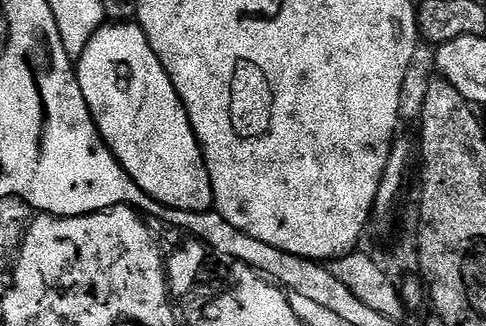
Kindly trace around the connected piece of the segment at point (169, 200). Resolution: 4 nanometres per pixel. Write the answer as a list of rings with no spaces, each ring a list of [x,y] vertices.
[[[105,23],[90,38],[86,50],[75,61],[74,67],[82,86],[82,98],[86,98],[86,106],[100,131],[100,137],[130,179],[149,198],[163,204],[165,208],[182,210],[185,213],[213,211],[210,174],[206,170],[200,143],[190,126],[184,103],[174,90],[174,82],[170,82],[166,70],[162,70],[158,54],[150,50],[150,42],[140,29],[139,23]]]

